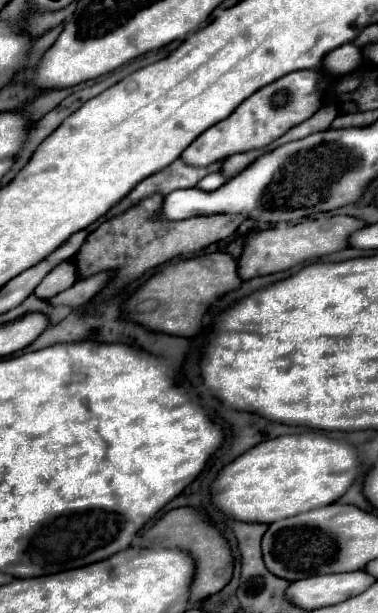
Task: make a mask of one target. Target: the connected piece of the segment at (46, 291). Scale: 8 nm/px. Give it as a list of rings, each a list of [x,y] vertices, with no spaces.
[[[64,262],[64,264],[58,264],[44,280],[42,284],[36,286],[36,296],[38,298],[52,298],[56,294],[60,294],[62,290],[70,288],[72,284],[76,282],[76,266],[72,262]]]

